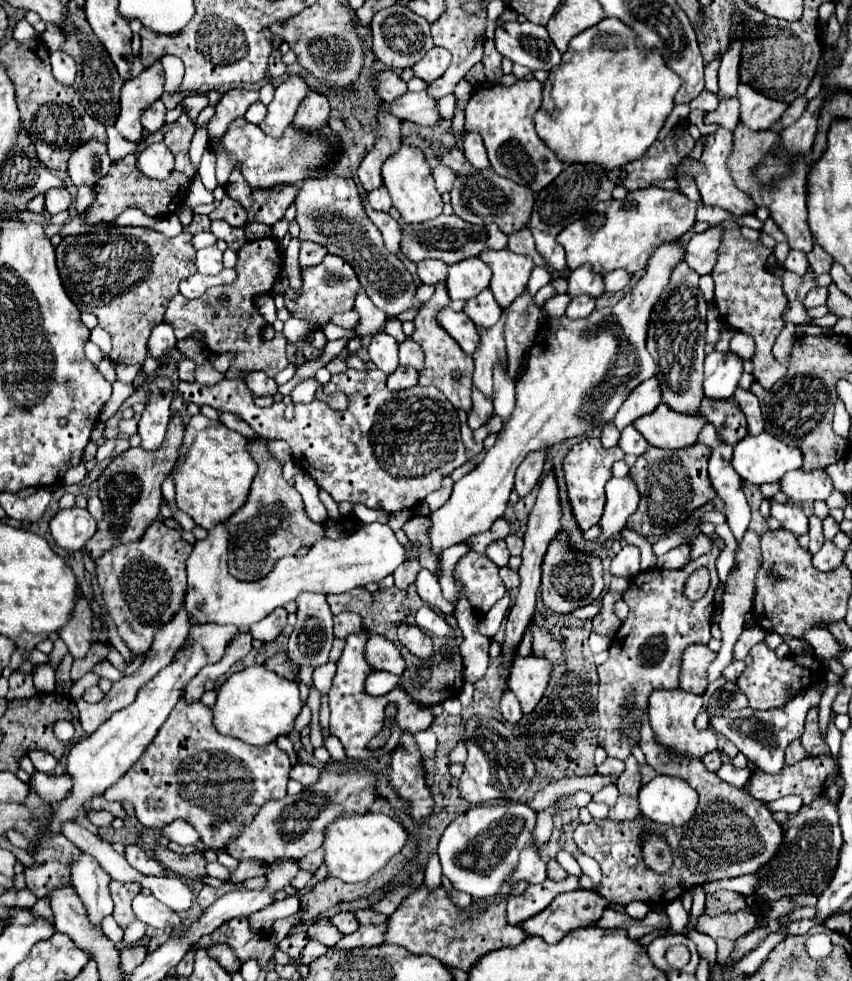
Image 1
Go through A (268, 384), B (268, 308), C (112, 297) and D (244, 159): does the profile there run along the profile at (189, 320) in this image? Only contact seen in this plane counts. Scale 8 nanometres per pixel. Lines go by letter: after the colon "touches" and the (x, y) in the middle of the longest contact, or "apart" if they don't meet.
A: touches (263, 371)
B: touches (256, 307)
C: touches (167, 305)
D: apart

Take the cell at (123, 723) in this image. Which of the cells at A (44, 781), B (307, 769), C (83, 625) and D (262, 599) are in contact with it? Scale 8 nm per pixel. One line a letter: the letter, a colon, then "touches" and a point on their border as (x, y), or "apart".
A: touches (68, 791)
B: apart
C: apart
D: touches (216, 624)

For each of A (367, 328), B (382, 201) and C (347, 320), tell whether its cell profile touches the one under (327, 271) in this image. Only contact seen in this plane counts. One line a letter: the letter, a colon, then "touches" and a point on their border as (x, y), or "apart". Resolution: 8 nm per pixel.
A: touches (354, 298)
B: apart
C: touches (339, 312)

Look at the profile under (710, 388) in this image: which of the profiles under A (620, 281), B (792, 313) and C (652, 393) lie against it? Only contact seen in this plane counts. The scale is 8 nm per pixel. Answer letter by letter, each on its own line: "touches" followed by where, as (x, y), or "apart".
A: apart
B: apart
C: apart

